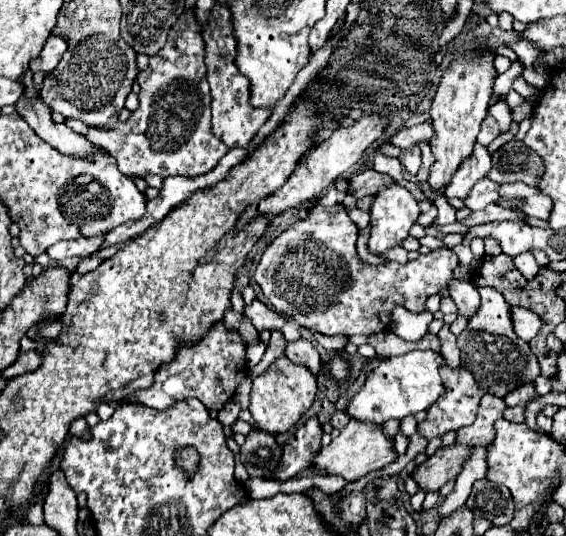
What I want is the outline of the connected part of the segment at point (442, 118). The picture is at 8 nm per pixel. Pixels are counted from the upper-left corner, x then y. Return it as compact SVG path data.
M487 50L485 56L455 52L455 58L451 60L447 74L441 78L437 94L433 98L433 106L431 106L435 136L429 146L435 156L435 162L431 166L427 184L433 192L443 190L451 182L459 166L473 154L477 134L481 132L481 122L487 116L495 78L497 78L497 70L493 66L491 50Z

